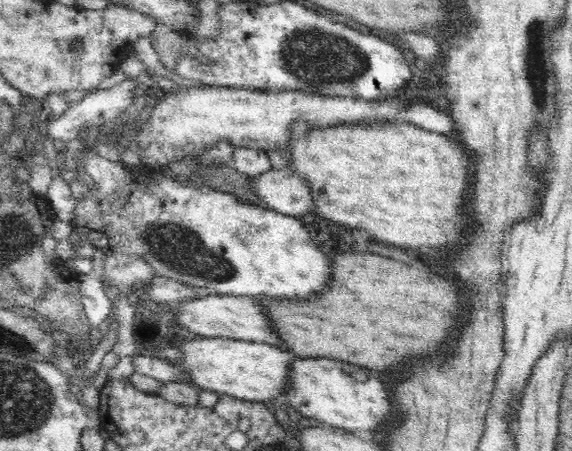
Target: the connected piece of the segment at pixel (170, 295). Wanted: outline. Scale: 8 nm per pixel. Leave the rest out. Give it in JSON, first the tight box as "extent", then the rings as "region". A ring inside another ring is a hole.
{"extent":[144,275,213,316],"region":[[[157,275],[150,280],[145,280],[144,283],[147,284],[144,292],[148,294],[147,297],[149,300],[168,304],[169,308],[171,308],[171,312],[173,312],[173,316],[177,316],[177,310],[182,301],[213,293],[210,290],[190,287],[186,285],[186,283],[182,283],[178,280]]]}

